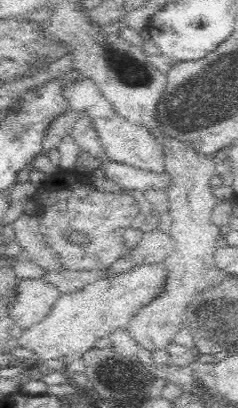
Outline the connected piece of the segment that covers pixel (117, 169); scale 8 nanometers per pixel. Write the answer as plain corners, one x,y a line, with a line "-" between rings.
112,161
106,164
103,170
107,178
130,191
140,190
144,192
146,189
162,189
164,191
173,179
173,176
166,169
162,172
152,172

